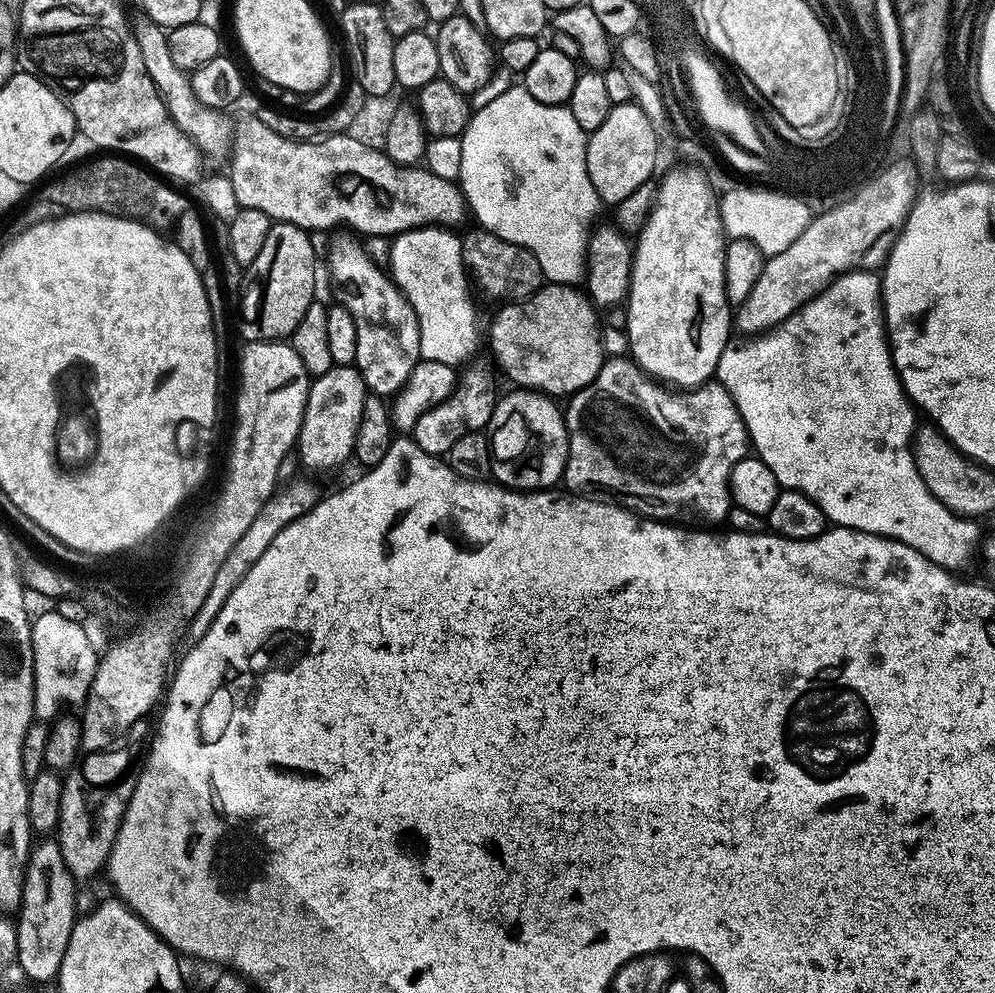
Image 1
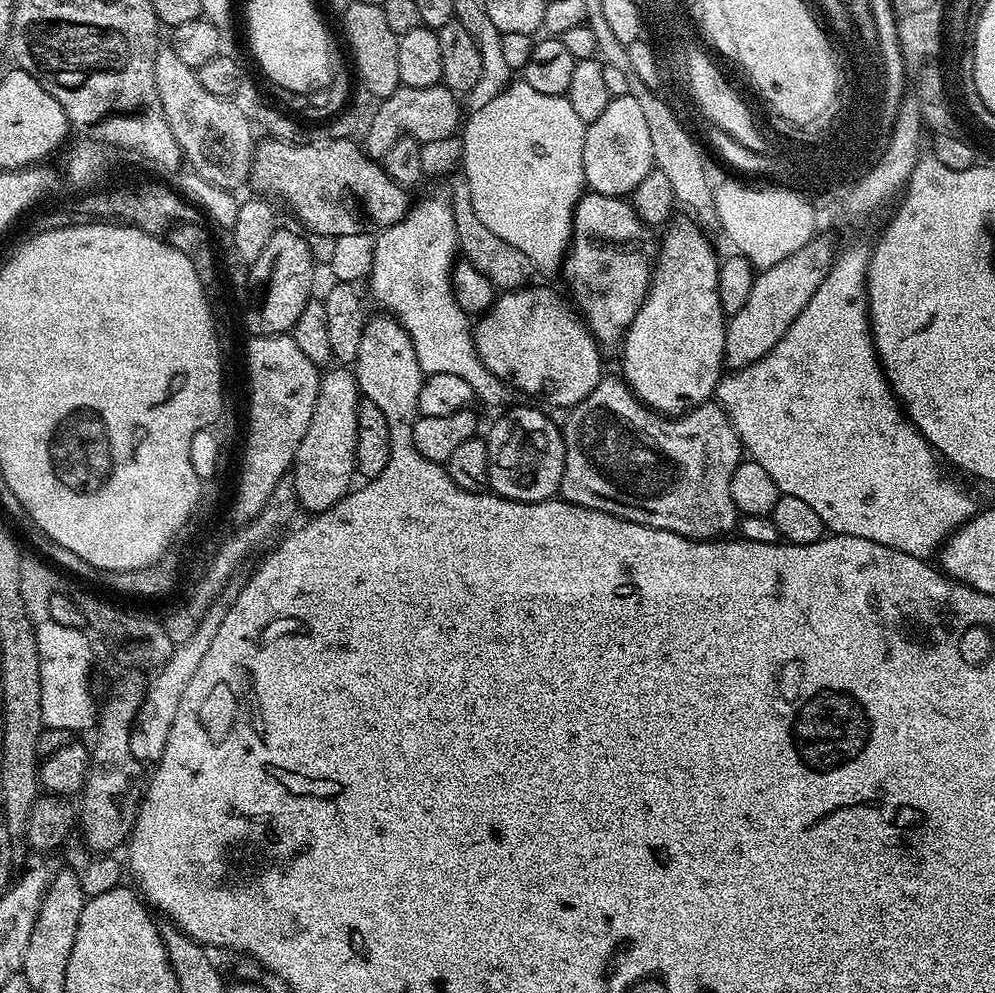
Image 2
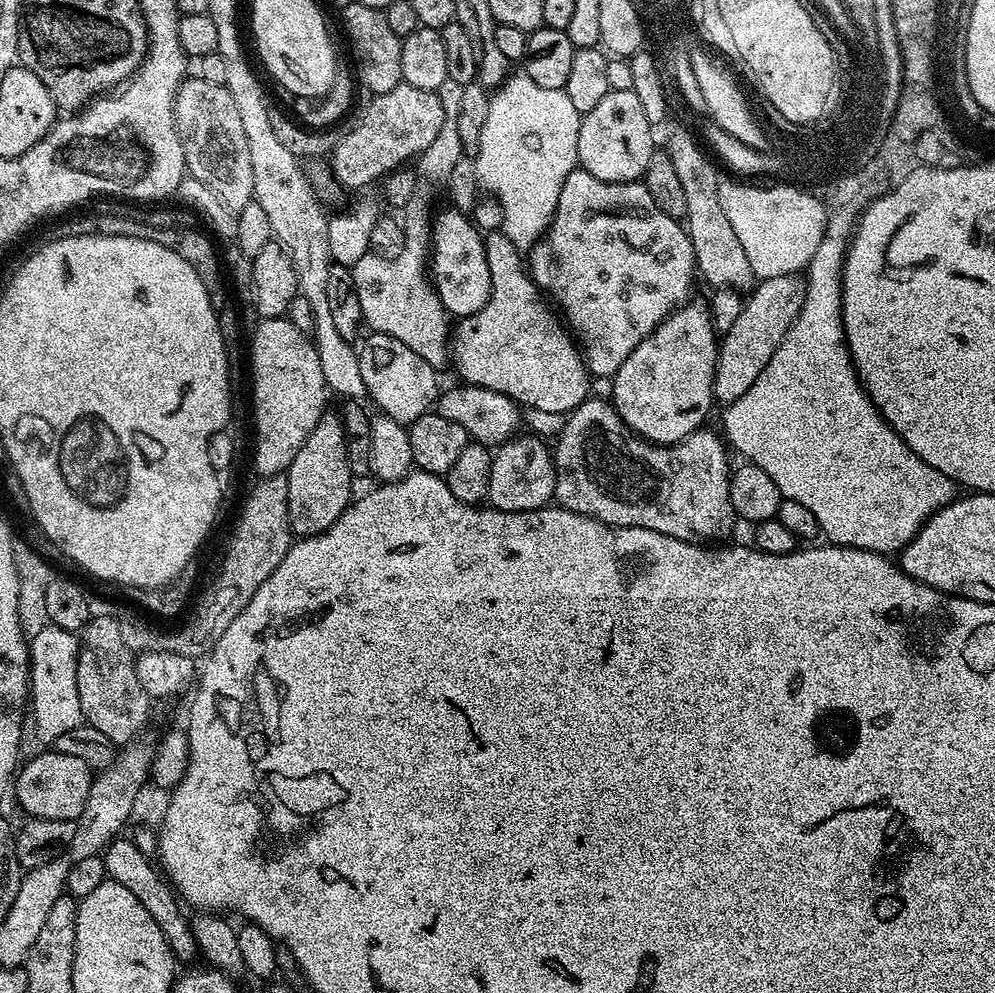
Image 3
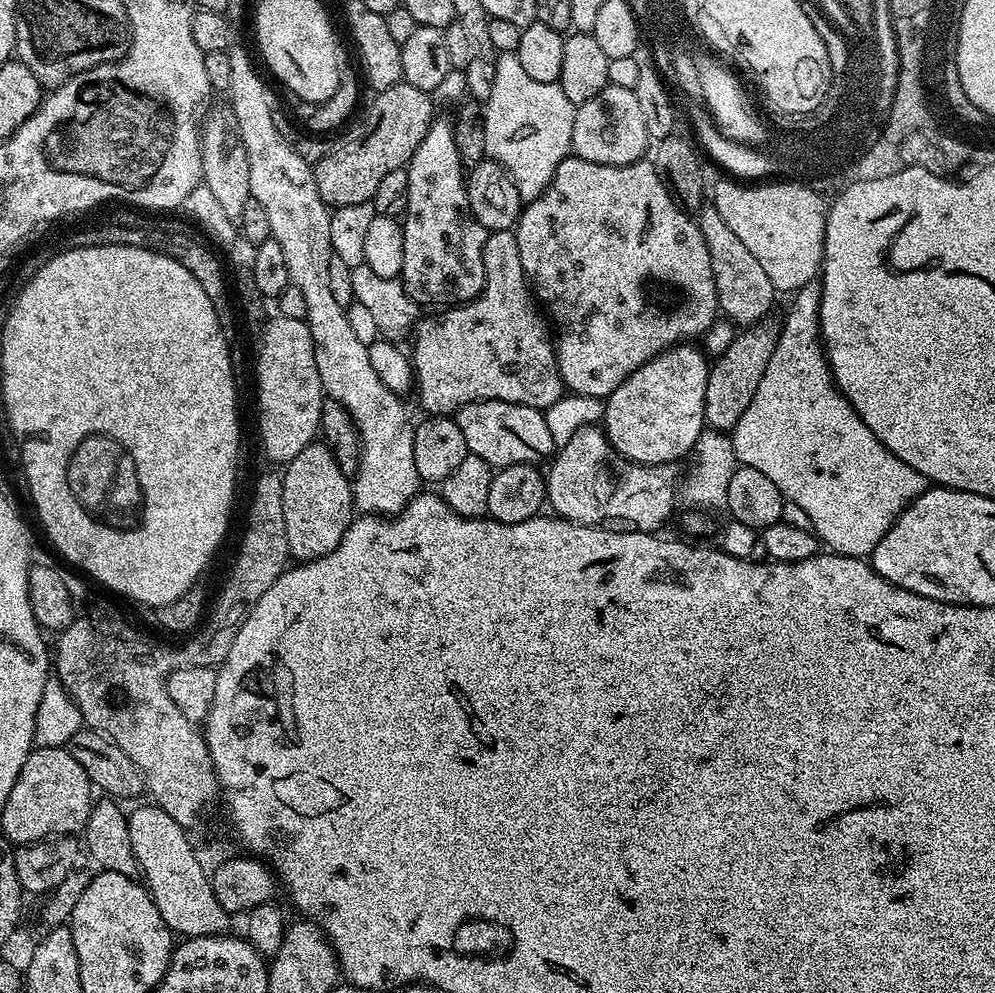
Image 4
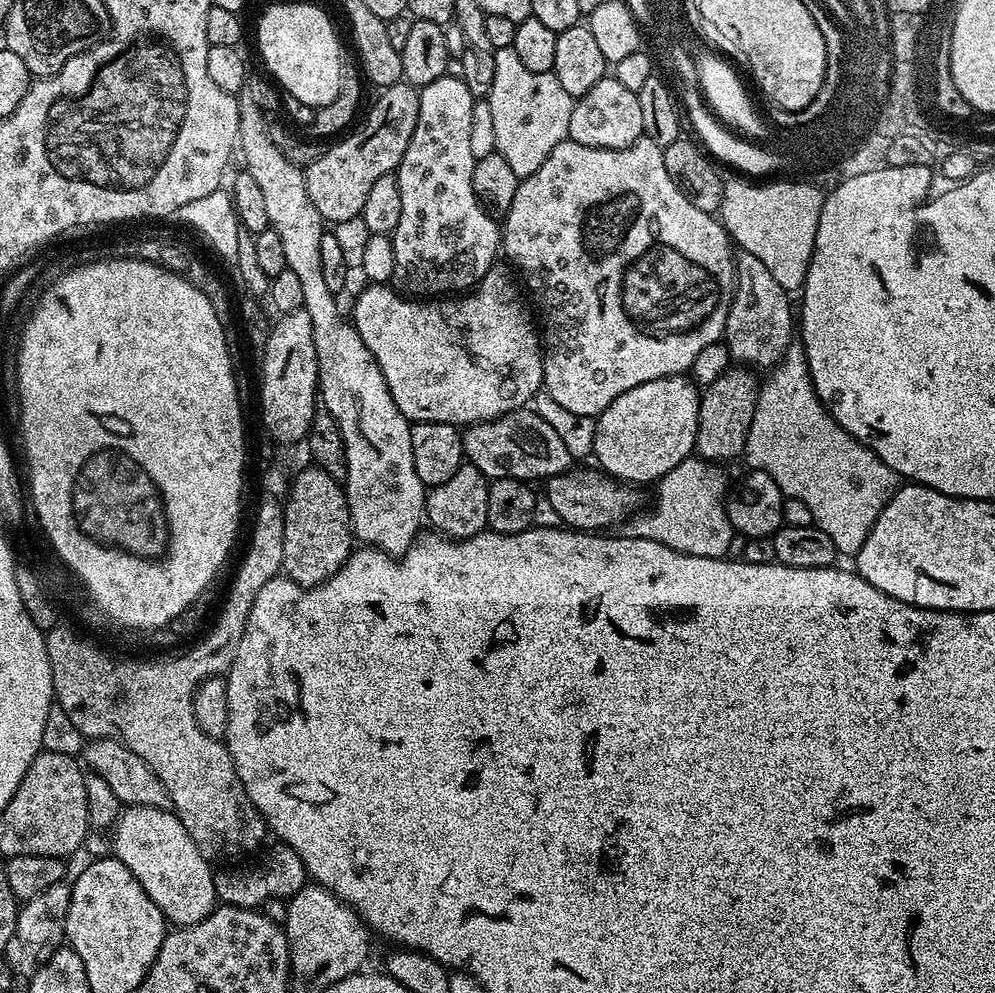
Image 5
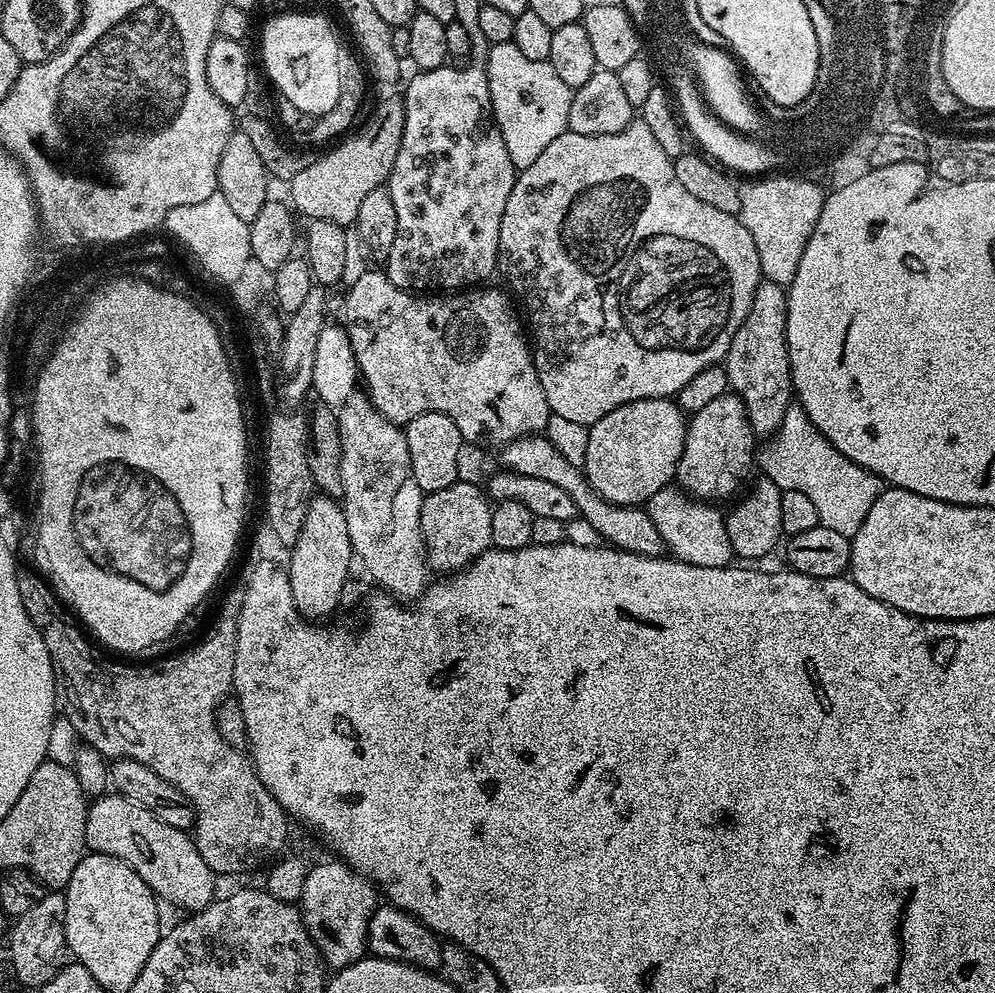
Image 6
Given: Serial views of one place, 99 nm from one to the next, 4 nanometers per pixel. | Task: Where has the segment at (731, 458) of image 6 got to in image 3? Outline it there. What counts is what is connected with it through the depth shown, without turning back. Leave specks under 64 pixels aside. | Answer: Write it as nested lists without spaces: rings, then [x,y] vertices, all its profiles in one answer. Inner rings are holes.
[[[803,275],[783,276],[782,278],[766,278],[759,281],[751,289],[750,295],[742,306],[742,314],[730,326],[730,330],[723,333],[716,353],[716,369],[714,370],[714,382],[710,386],[710,392],[721,405],[727,406],[734,403],[754,382],[758,374],[766,370],[766,362],[774,358],[774,350],[782,342],[786,330],[798,318],[802,310],[802,302],[806,298],[804,289],[806,280]]]

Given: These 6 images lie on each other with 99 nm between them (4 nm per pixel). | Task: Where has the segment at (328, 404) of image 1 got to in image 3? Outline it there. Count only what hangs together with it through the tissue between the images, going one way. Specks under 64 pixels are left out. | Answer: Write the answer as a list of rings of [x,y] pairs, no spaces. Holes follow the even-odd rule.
[[[332,410],[325,411],[320,417],[318,426],[310,430],[310,438],[302,442],[302,450],[294,454],[294,462],[290,462],[288,477],[288,521],[297,537],[317,536],[325,532],[354,499],[352,483],[354,477],[348,469],[346,450],[348,437],[344,434],[344,421]]]

